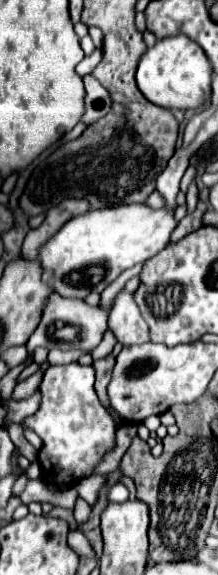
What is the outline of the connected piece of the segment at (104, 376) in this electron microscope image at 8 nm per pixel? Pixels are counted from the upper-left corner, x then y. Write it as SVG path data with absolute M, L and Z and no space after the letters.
M107 356L107 358L103 358L103 360L95 360L95 362L93 362L93 368L95 368L95 372L97 372L95 390L97 390L97 394L99 394L101 404L109 411L109 414L113 416L113 420L117 422L117 426L123 426L125 420L110 407L107 394L107 384L109 384L109 380L111 380L113 366L115 366L115 358L113 358L113 356Z

